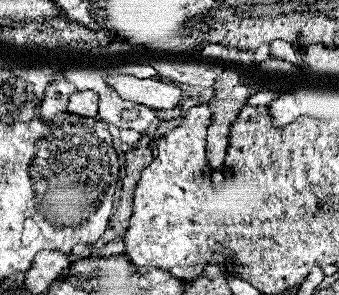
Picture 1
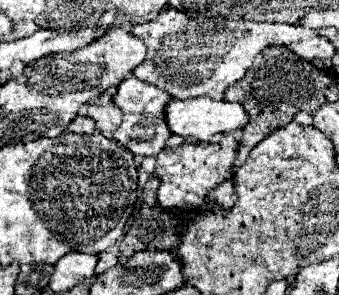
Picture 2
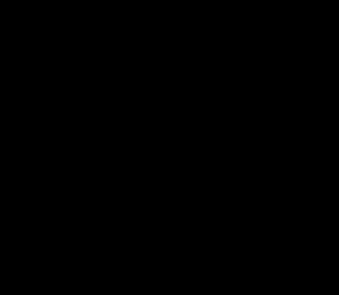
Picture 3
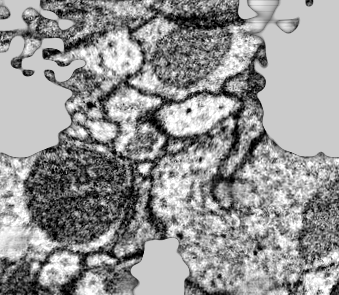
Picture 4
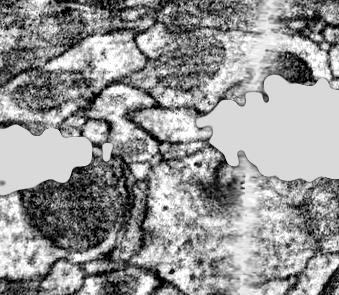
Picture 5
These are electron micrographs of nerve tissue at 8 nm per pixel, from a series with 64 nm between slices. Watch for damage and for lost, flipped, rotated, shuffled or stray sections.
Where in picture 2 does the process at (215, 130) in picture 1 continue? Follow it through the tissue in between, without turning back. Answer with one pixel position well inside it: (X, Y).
(279, 84)

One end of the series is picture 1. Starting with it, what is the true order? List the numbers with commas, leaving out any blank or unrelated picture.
1, 5, 4, 2

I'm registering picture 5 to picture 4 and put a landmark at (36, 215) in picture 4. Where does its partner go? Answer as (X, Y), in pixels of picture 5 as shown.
(36, 220)

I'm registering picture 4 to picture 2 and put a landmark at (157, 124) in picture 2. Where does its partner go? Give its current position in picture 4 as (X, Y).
(160, 129)

